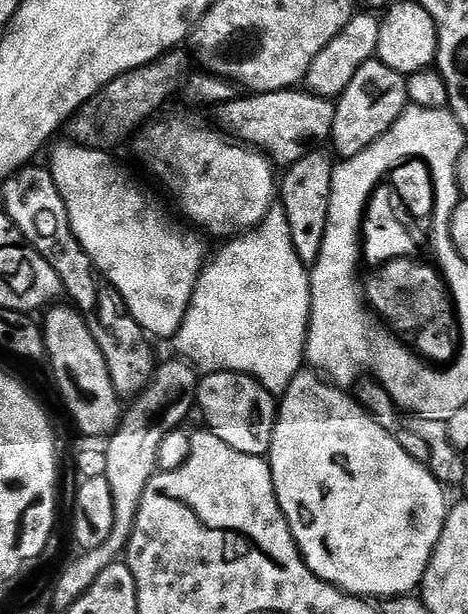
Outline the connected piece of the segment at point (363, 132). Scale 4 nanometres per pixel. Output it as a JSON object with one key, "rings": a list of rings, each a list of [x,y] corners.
{"rings":[[[379,58],[365,61],[358,66],[344,92],[335,101],[336,113],[330,140],[336,143],[336,156],[345,158],[365,151],[390,130],[409,104],[407,79],[401,73],[383,64]]]}

